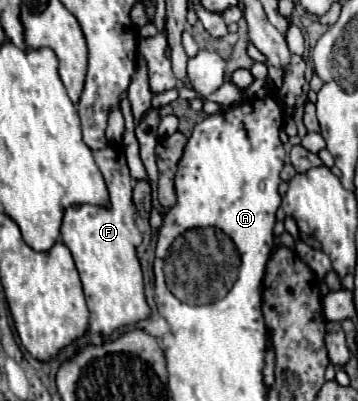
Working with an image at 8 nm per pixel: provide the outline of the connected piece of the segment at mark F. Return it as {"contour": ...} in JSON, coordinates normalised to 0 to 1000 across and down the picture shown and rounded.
{"contour":[[[299,359],[288,374],[265,374],[260,394],[299,454],[304,509],[193,514],[170,554],[170,599],[198,623],[232,703],[232,728],[254,778],[249,818],[260,828],[304,838],[316,823],[338,813],[377,808],[411,793],[416,763],[399,733],[394,663],[377,638],[377,618],[394,608],[394,579],[377,564],[377,514],[366,499],[372,464],[349,379],[344,369],[332,374],[332,364]]]}

